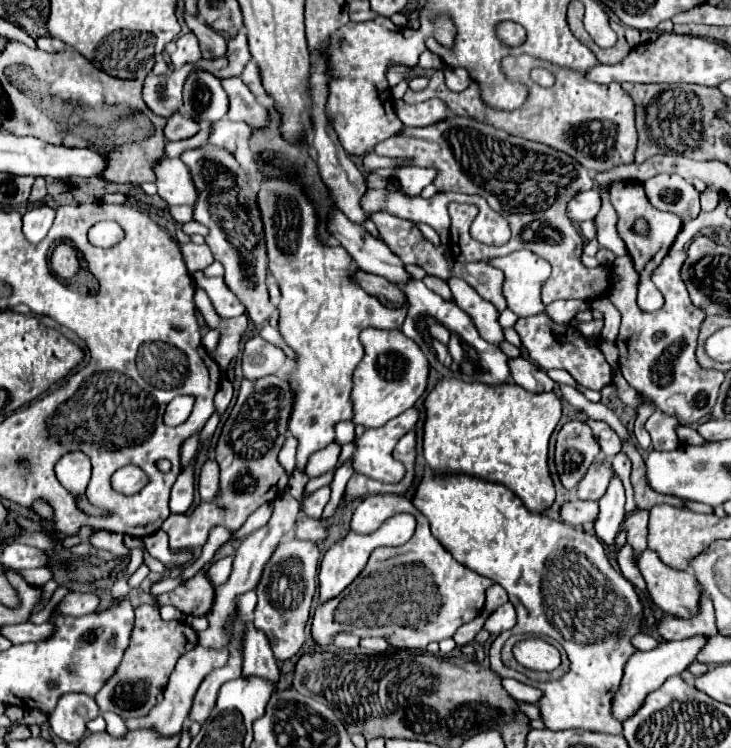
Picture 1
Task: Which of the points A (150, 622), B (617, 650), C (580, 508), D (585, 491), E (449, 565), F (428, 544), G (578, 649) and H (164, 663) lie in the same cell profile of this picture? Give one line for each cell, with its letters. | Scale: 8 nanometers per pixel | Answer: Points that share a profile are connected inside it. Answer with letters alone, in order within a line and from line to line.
A H
B G
C
D
E F

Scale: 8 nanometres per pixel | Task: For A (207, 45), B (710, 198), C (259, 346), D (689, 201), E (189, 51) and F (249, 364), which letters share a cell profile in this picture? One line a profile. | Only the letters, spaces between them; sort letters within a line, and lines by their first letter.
A
B
C F
D
E

